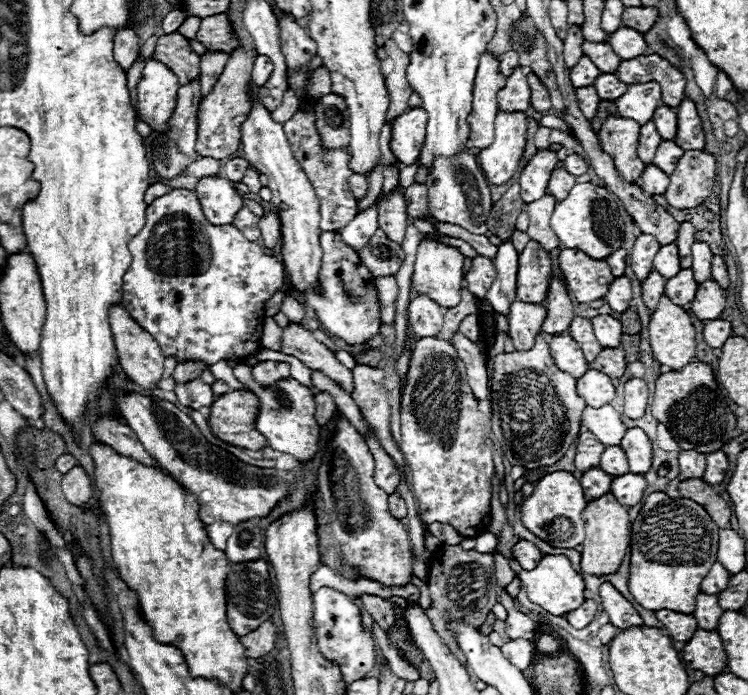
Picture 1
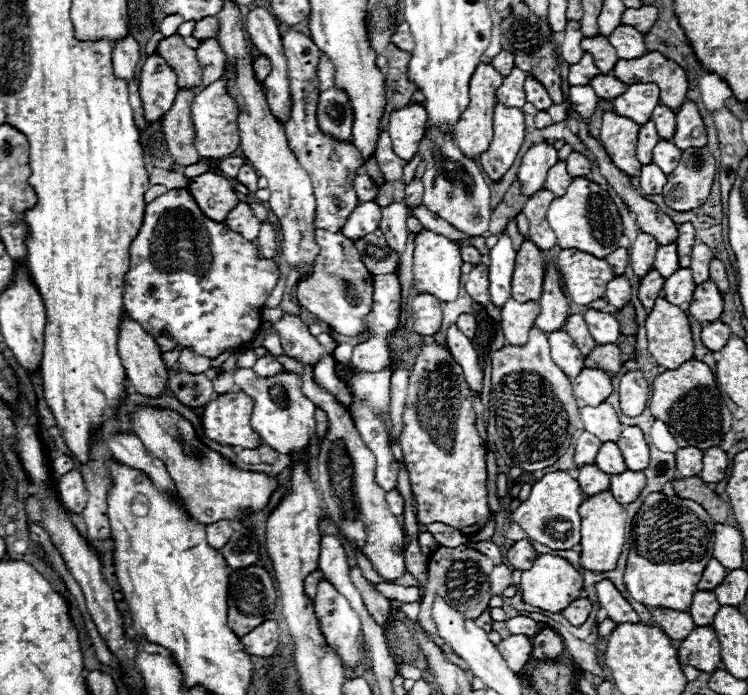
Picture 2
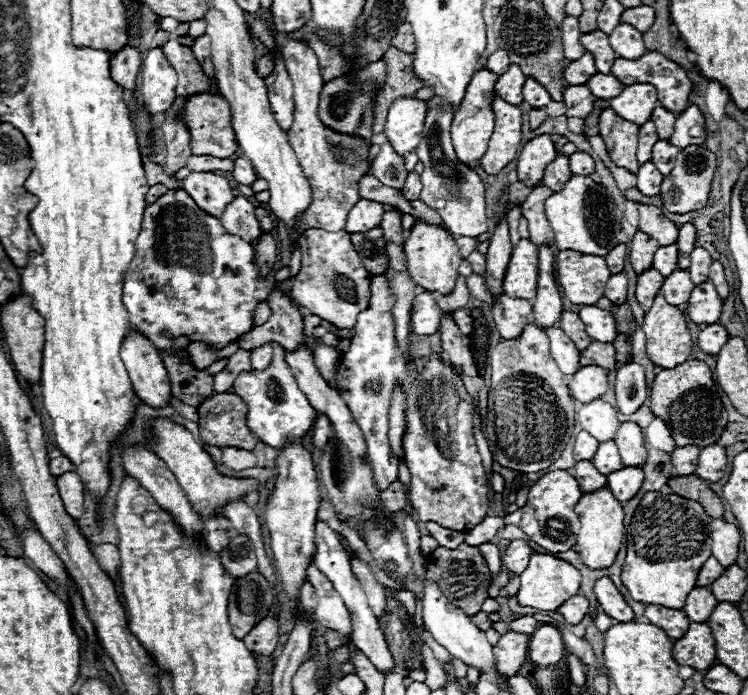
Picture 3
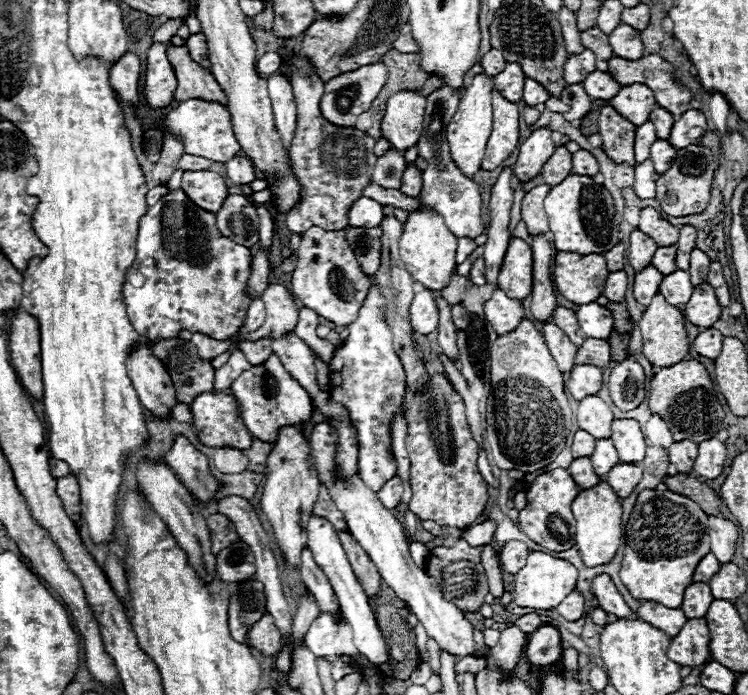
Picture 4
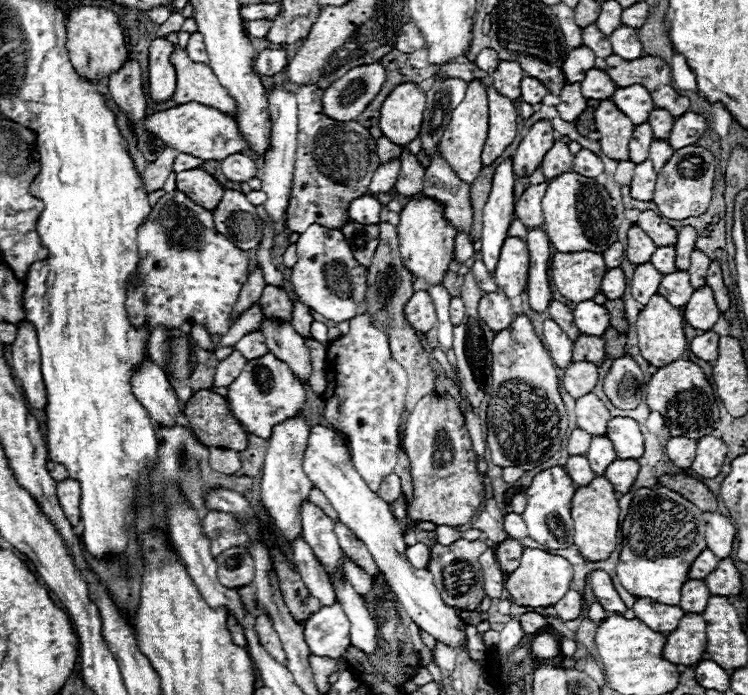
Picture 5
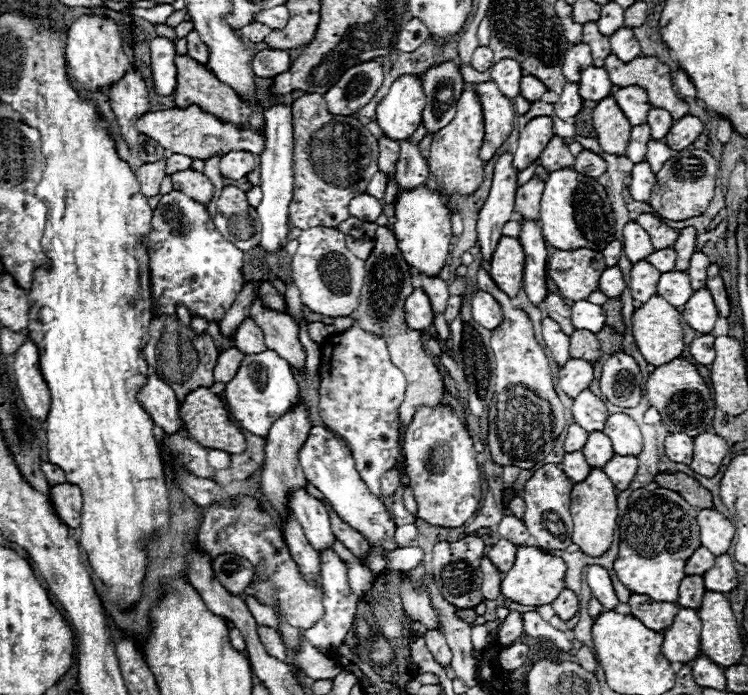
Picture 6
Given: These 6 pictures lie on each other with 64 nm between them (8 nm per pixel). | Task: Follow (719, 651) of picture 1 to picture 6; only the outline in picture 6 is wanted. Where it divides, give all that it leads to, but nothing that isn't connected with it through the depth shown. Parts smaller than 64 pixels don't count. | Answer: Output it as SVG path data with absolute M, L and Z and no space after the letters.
M680 606L672 626L664 630L662 654L670 662L692 662L700 654L700 630L698 612Z

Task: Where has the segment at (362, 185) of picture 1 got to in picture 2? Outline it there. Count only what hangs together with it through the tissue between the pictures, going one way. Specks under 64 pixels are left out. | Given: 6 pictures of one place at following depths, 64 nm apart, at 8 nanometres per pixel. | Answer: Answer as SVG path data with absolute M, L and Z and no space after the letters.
M362 174L354 178L354 190L360 202L368 202L368 200L376 200L380 186L374 184L374 180L368 174Z

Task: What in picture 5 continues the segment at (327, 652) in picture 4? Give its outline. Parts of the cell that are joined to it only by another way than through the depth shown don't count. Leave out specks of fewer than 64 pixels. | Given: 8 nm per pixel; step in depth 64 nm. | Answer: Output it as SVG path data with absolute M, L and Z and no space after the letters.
M340 602L322 608L304 626L304 640L312 654L340 658L350 646L350 620Z

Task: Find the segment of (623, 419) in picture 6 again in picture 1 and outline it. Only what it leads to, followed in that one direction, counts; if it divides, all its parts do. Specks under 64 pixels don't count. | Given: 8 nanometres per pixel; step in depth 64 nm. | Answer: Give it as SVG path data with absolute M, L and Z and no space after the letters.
M628 428L620 448L624 448L624 454L628 456L630 472L646 474L652 466L652 444L648 436L640 428Z

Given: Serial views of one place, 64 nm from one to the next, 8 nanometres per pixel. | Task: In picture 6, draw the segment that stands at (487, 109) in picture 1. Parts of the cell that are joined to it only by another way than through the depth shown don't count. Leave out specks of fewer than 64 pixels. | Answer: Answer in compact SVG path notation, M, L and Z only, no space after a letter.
M474 90L464 92L456 104L456 116L454 120L444 126L436 136L432 138L430 144L430 156L428 156L428 170L434 174L436 182L440 184L440 194L450 196L450 194L460 194L460 196L470 196L474 194L482 180L484 180L484 162L478 158L478 150L484 140L484 118L482 118L482 108L476 98Z

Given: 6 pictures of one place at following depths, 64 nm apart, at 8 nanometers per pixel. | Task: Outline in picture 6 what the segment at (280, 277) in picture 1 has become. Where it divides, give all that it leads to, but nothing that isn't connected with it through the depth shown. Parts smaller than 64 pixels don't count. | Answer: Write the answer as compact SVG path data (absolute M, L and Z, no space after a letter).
M172 190L160 198L158 208L152 214L152 228L144 240L148 244L150 256L150 278L152 278L152 296L154 296L154 314L174 314L176 304L184 304L190 314L198 314L206 320L222 320L228 308L234 304L236 296L242 290L242 274L240 268L244 264L244 252L238 250L232 242L228 242L214 226L210 226L210 218L206 206L188 198L186 194Z

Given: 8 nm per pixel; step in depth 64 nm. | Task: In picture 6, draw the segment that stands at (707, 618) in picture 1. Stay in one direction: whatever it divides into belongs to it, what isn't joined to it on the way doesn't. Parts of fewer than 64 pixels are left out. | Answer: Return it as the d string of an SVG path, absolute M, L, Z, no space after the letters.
M684 576L680 582L680 596L678 596L678 606L684 608L700 608L702 596L704 596L704 580L700 576Z

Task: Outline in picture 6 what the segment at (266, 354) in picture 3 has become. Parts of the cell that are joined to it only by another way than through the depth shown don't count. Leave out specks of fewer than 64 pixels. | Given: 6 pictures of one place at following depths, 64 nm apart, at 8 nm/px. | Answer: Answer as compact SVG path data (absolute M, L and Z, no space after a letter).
M252 318L242 320L242 324L236 332L236 338L234 338L234 346L238 346L244 354L258 354L258 352L266 350L262 330L256 326L256 322Z

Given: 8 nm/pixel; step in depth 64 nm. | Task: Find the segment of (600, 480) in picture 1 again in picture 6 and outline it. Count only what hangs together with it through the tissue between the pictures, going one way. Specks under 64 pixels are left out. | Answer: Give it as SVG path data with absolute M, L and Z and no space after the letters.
M566 452L562 456L560 468L564 468L564 472L568 472L568 476L572 476L572 482L582 482L590 472L590 466L582 452Z

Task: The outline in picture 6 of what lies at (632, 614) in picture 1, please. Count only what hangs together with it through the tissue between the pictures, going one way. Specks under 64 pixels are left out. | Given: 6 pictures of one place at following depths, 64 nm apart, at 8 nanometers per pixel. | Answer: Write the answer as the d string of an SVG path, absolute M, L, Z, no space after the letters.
M592 564L586 568L586 584L590 586L592 590L592 596L606 608L606 610L614 610L620 602L618 602L618 596L612 588L612 580L608 576L608 570L598 566L598 564Z

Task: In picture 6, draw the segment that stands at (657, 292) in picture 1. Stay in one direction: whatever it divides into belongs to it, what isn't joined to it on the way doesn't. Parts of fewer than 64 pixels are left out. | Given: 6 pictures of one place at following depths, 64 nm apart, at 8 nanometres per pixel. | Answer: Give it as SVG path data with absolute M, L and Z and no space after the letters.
M640 260L632 266L630 272L630 280L628 280L628 288L632 292L632 298L638 302L648 302L648 298L652 298L656 294L656 284L660 280L660 272L648 264L646 260Z

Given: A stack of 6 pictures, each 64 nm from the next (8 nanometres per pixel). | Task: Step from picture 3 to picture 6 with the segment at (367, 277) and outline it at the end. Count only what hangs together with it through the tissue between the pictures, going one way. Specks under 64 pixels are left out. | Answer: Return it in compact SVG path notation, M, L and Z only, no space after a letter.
M308 228L298 236L298 250L292 258L292 276L300 290L300 300L316 314L350 316L358 306L358 292L364 282L364 262L356 258L336 228Z

